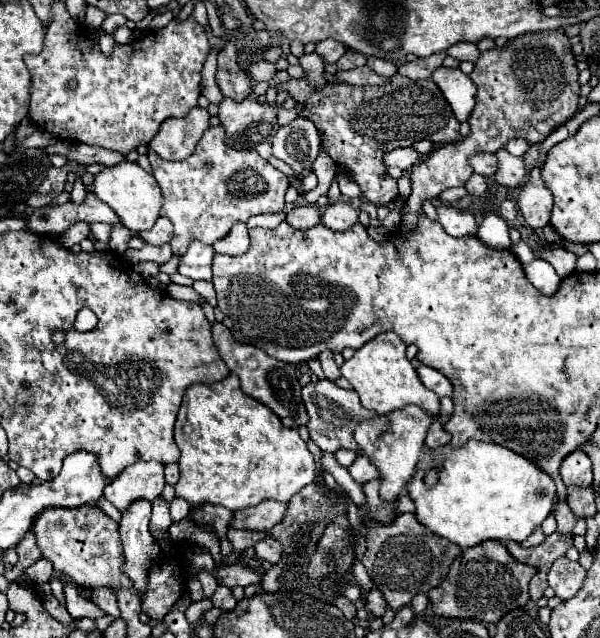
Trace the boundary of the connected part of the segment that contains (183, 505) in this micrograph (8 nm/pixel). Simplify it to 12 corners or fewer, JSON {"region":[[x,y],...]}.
{"region":[[173,498],[171,518],[173,522],[185,520],[189,514],[187,500]]}

